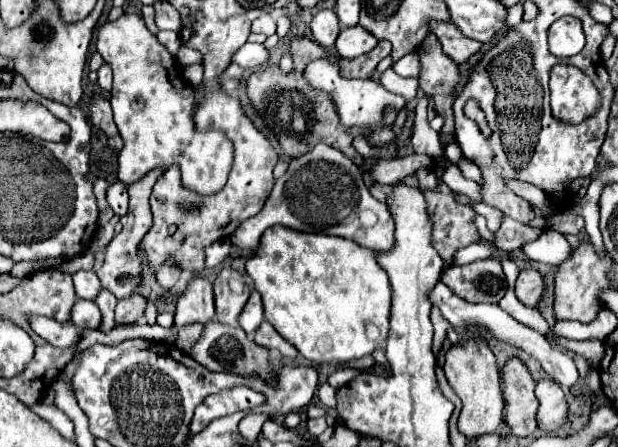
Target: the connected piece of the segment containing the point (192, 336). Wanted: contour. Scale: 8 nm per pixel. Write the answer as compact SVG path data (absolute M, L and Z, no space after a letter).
M194 323L182 326L179 329L176 347L188 354L192 345L201 337L204 325L201 323Z

